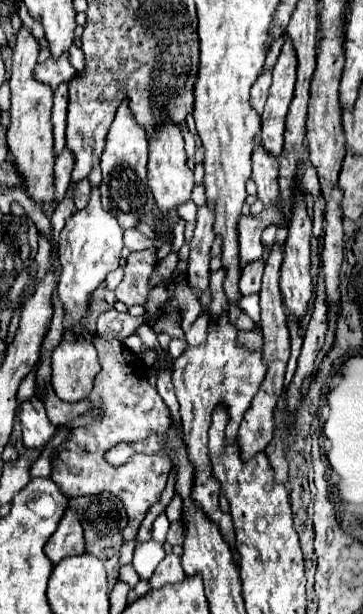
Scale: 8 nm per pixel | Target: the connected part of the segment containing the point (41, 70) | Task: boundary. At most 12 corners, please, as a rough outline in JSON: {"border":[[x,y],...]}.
{"border":[[66,57],[46,59],[34,69],[34,79],[56,89],[76,71]]}

